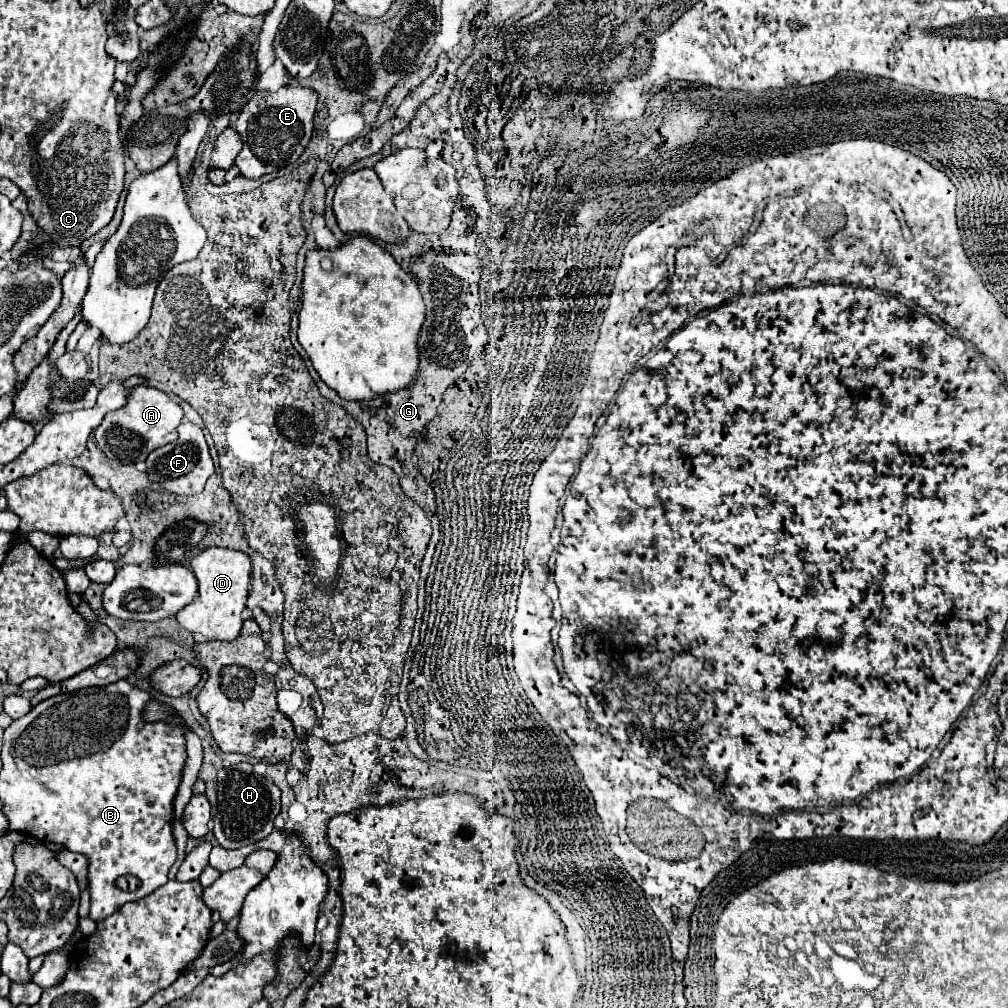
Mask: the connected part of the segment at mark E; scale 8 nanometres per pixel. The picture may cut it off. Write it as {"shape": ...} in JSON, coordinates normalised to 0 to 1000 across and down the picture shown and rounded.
{"shape":[[[285,84],[277,90],[255,90],[251,98],[237,110],[233,124],[241,140],[241,148],[233,158],[239,174],[245,178],[257,178],[285,166],[287,162],[293,162],[309,138],[313,104],[314,92],[305,86]]]}

